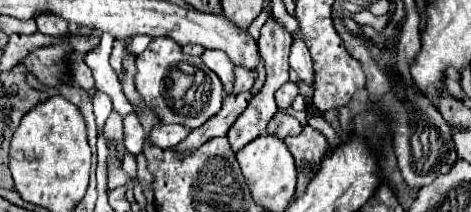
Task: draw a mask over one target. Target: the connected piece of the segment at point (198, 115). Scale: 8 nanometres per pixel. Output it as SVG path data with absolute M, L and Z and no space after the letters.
M168 37L152 39L146 51L136 57L134 85L144 105L148 105L148 109L154 111L160 123L180 123L188 129L196 129L204 125L210 117L214 117L220 111L224 99L218 75L206 69L200 57L184 55L182 47Z

